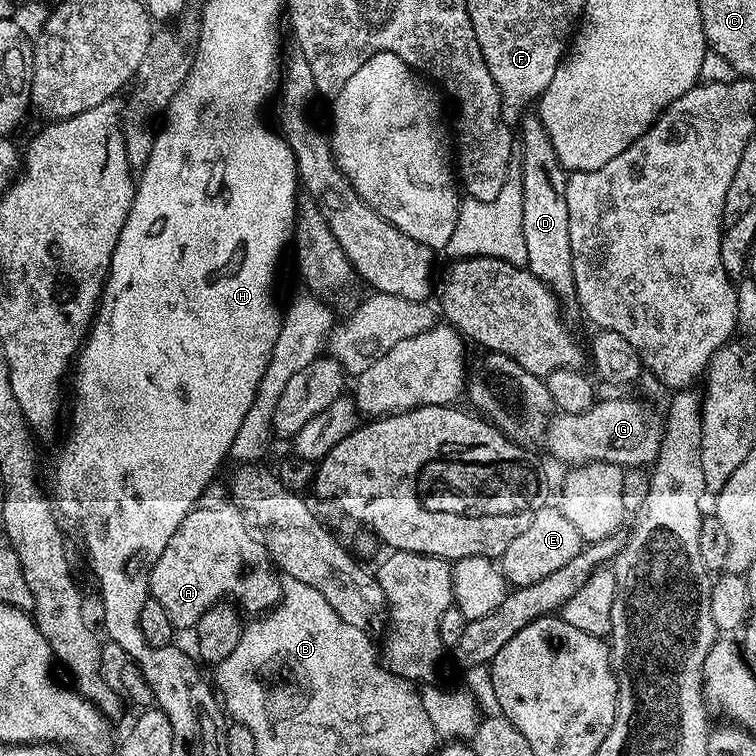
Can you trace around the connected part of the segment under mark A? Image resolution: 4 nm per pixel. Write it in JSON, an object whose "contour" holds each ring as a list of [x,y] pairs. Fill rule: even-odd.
{"contour":[[[227,503],[221,508],[197,506],[190,514],[186,514],[182,526],[178,526],[166,550],[162,550],[162,556],[147,573],[151,599],[162,602],[166,614],[170,614],[173,629],[195,629],[202,614],[206,614],[206,610],[210,610],[225,598],[235,602],[245,613],[256,612],[252,614],[263,614],[275,608],[278,603],[281,577],[268,554],[268,545],[250,527],[250,520],[245,512],[237,508],[235,503]]]}

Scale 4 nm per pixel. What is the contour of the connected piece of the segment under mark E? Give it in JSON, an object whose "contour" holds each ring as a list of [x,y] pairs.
{"contour":[[[541,510],[534,514],[530,526],[526,526],[526,530],[522,530],[522,534],[518,534],[510,546],[506,546],[504,553],[498,557],[498,567],[509,585],[525,588],[542,582],[542,578],[554,574],[554,570],[562,570],[562,566],[578,555],[585,544],[574,522],[570,522],[564,512]]]}

